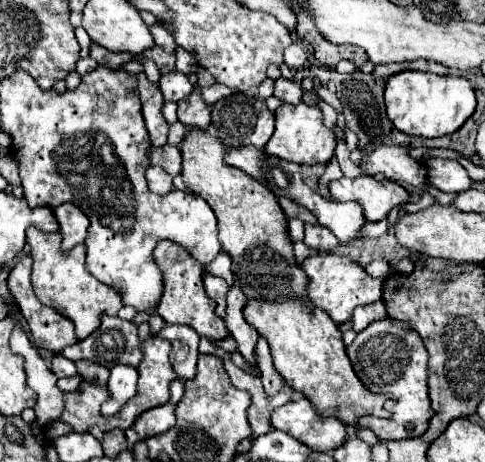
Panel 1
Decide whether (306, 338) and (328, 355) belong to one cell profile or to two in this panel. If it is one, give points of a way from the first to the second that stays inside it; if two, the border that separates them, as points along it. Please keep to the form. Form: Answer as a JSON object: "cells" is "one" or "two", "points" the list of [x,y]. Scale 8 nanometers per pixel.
{"cells":"one","points":[[330,352]]}

